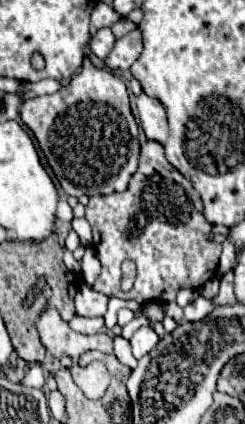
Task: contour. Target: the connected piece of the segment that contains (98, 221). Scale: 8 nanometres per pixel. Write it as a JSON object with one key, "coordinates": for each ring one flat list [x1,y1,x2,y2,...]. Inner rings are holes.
{"coordinates":[[147,141,141,145,139,153,139,167,131,175,129,187,123,193,111,193,111,195,95,195,87,203,85,219,97,231,97,241,93,243,97,259,101,261,101,273,93,283,95,291,101,291,105,295,113,295,119,299,133,299,139,305,143,303,161,303,161,301,175,301,179,289,199,289,207,281,211,281,217,273,219,257,221,257,221,245,207,239,209,225,203,217,203,203,197,191,193,189,191,181,185,179,175,167,171,167,163,155,161,143],[125,259,131,259,137,265,137,279,131,291,119,289,119,271,121,263]]}

